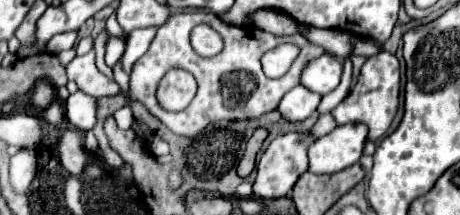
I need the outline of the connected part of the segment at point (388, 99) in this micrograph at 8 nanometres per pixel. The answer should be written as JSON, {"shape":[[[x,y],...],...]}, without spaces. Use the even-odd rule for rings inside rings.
{"shape":[[[380,51],[378,55],[368,57],[368,61],[362,65],[362,73],[358,77],[358,83],[350,89],[348,97],[334,109],[334,119],[338,125],[346,123],[366,123],[370,129],[368,139],[380,139],[386,135],[392,119],[398,111],[398,99],[400,97],[400,63],[392,53]]]}

